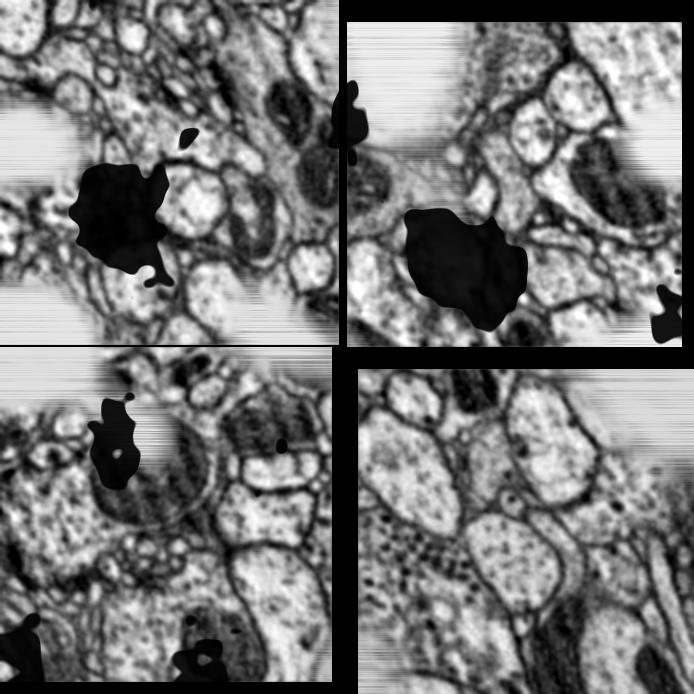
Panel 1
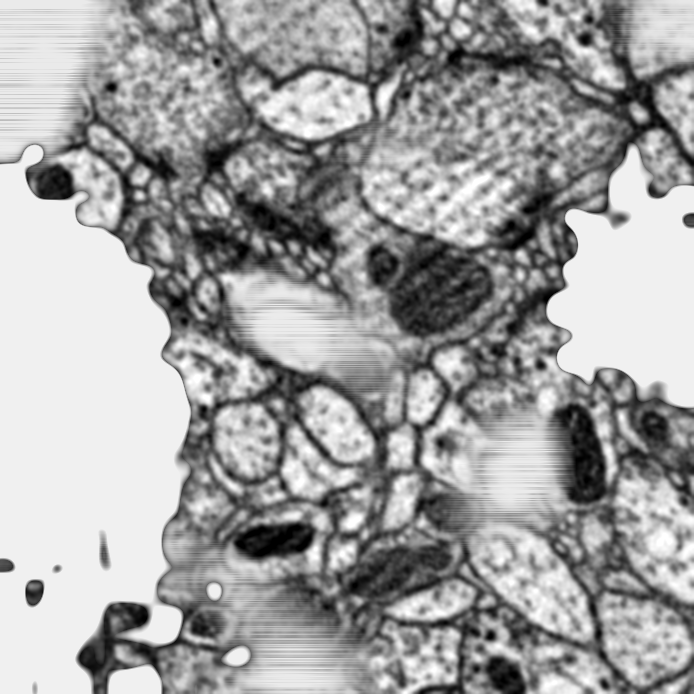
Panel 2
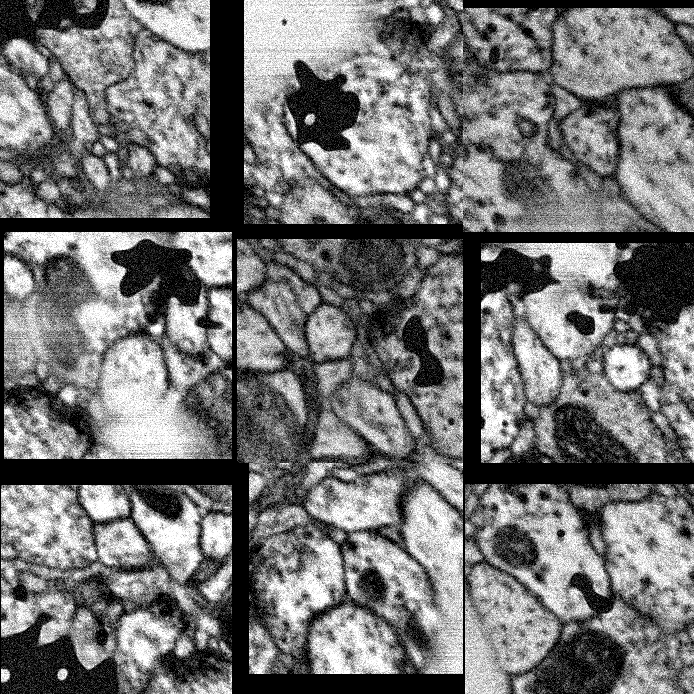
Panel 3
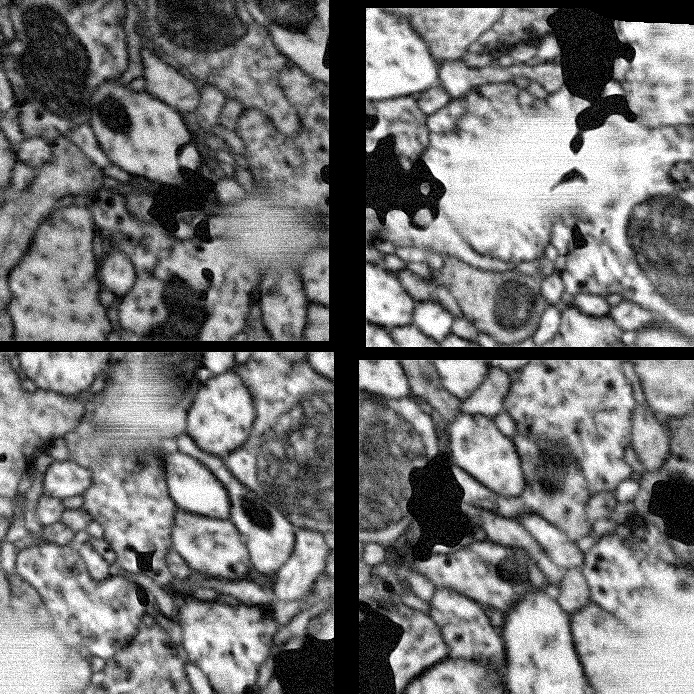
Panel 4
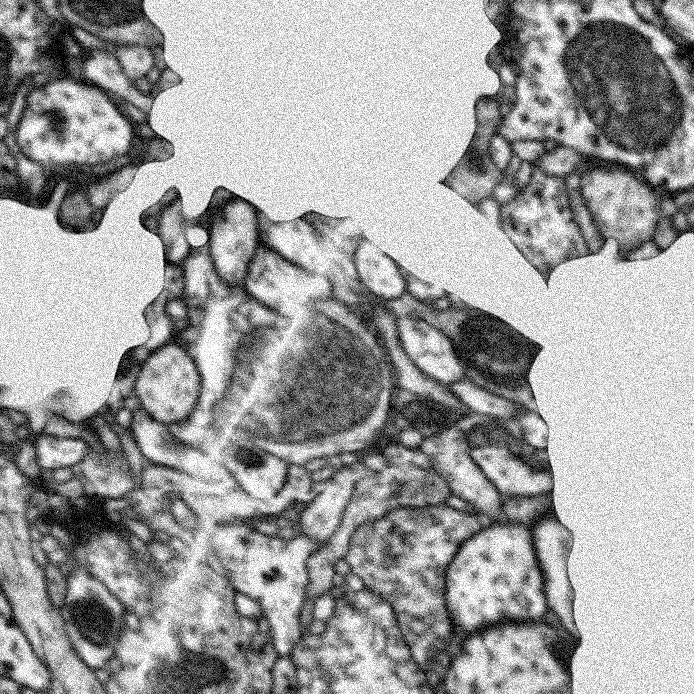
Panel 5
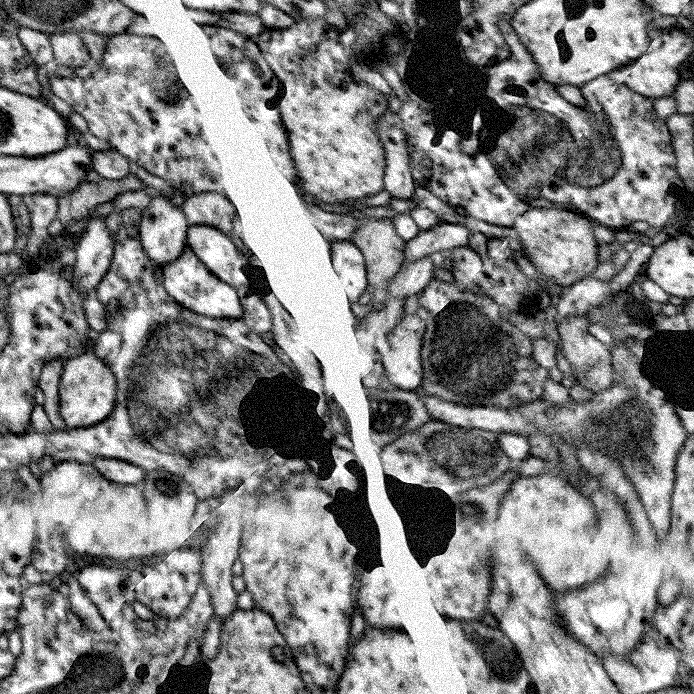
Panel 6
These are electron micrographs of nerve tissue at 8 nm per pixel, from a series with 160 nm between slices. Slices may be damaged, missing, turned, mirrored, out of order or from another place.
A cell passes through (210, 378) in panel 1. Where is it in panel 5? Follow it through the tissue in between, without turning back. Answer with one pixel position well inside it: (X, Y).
(322, 519)

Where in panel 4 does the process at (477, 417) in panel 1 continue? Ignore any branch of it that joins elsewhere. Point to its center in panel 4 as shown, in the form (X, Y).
(573, 392)

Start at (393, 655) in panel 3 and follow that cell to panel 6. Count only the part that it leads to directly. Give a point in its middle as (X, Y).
(436, 570)

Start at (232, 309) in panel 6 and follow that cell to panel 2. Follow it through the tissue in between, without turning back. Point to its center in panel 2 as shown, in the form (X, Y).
(333, 419)

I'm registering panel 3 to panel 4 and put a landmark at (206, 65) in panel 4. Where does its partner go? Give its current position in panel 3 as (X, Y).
(62, 42)

